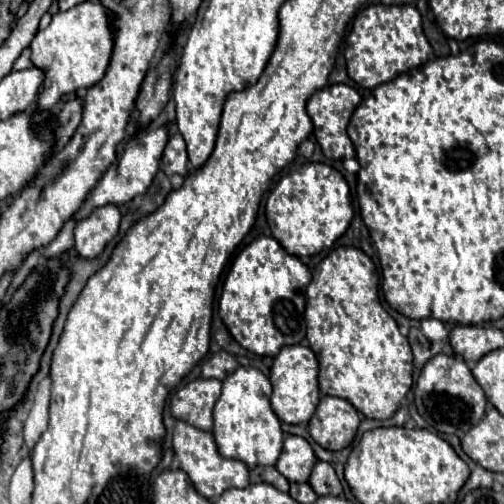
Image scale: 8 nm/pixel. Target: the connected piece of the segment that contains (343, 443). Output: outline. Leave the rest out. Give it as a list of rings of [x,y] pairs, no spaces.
[[[321,397],[311,421],[309,433],[311,437],[327,451],[345,449],[359,427],[357,409],[339,397]]]

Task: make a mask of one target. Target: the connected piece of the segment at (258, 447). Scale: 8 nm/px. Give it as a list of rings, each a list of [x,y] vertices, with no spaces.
[[[239,367],[223,381],[223,391],[219,401],[213,409],[213,437],[219,449],[219,455],[225,459],[239,459],[249,469],[263,467],[263,465],[275,465],[281,447],[283,447],[283,431],[281,421],[273,413],[269,405],[271,397],[271,383],[269,379],[253,369],[253,367]]]

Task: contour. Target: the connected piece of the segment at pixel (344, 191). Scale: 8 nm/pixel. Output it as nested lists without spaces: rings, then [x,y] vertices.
[[[307,163],[277,183],[267,199],[265,215],[273,237],[289,255],[317,255],[329,249],[349,228],[353,217],[349,185],[337,169],[325,163]]]

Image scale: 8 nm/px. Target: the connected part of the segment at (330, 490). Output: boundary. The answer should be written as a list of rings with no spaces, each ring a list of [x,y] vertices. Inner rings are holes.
[[[317,461],[317,465],[313,467],[309,485],[313,487],[313,491],[317,495],[341,495],[341,491],[343,491],[333,467],[323,461]]]

